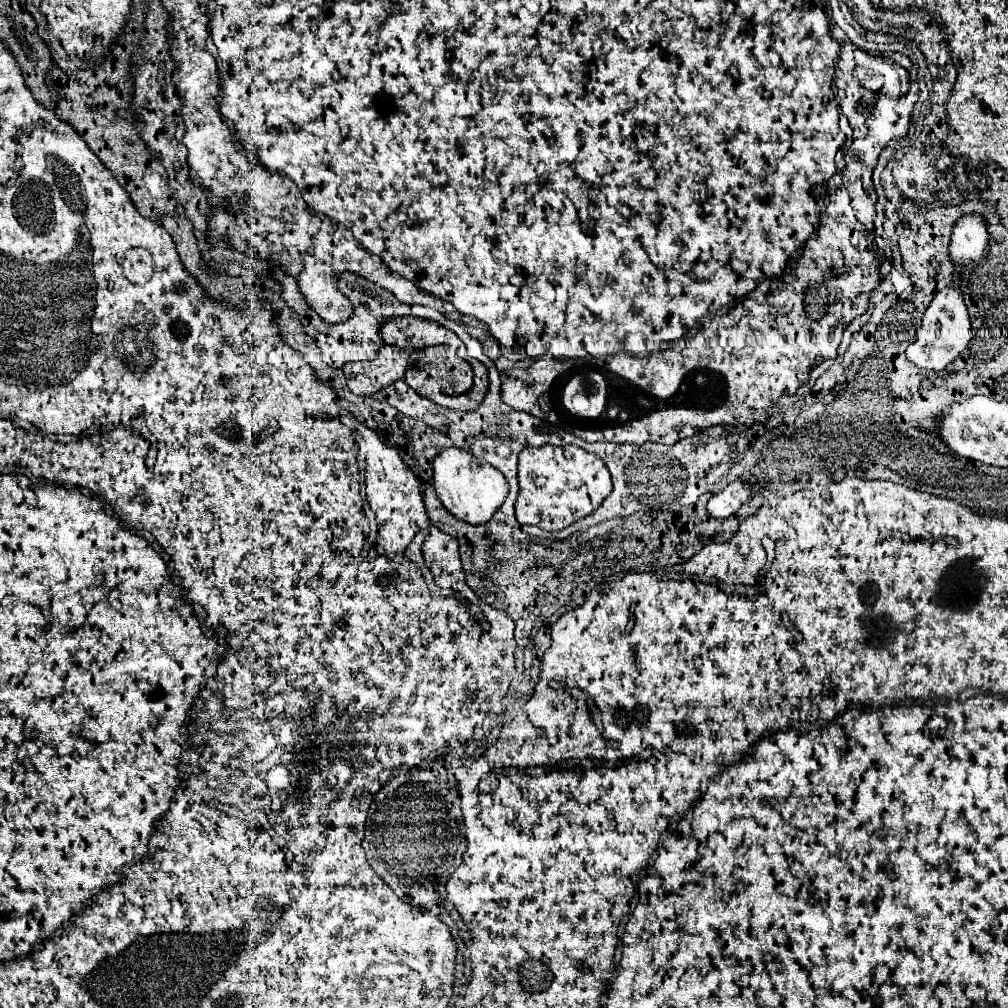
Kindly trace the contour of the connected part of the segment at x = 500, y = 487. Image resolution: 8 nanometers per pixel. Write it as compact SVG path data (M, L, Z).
M447 447L433 459L433 487L443 503L443 507L453 513L457 519L469 523L469 525L481 525L487 523L493 513L499 509L501 501L507 497L507 481L501 471L497 471L493 465L489 465L483 459L473 457L469 451Z

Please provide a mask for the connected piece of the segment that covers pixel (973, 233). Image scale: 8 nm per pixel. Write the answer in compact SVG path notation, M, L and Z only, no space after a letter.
M965 215L953 227L953 237L949 245L949 255L957 265L965 265L971 259L977 259L985 253L989 245L989 233L983 217Z

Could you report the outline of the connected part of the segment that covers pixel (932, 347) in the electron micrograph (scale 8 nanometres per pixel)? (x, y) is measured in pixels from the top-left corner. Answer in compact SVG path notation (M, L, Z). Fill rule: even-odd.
M947 287L935 295L931 305L923 313L921 327L917 329L917 339L907 347L905 355L913 365L921 369L941 371L951 361L955 361L967 349L969 343L971 343L971 323L969 323L969 313L965 309L961 291L957 287Z

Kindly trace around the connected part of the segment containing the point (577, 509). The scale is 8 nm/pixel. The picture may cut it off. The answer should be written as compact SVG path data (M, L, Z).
M547 444L542 447L526 447L519 453L519 495L515 503L515 515L521 525L531 525L531 515L537 517L541 529L559 531L593 513L605 497L613 491L609 469L595 455L572 446L568 451Z

